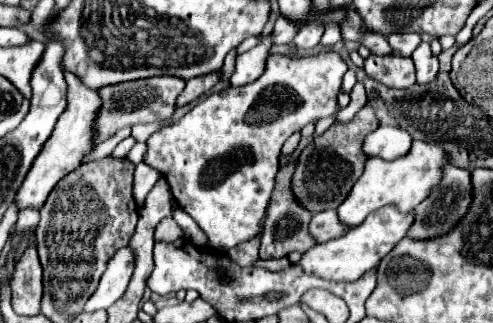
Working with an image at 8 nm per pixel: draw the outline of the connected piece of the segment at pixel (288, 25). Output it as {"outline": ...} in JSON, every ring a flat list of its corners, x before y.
{"outline":[[278,16,276,24,274,24,274,30,270,32,270,36,274,38,274,46,276,44,290,44,292,42,292,36,298,32,298,26,290,20,286,20,284,16]]}

